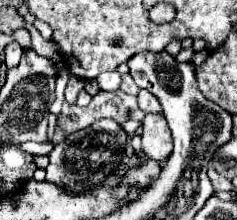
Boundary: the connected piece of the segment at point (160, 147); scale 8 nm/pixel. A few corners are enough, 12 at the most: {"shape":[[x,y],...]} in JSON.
{"shape":[[161,114],[143,120],[143,152],[165,162],[171,132]]}

